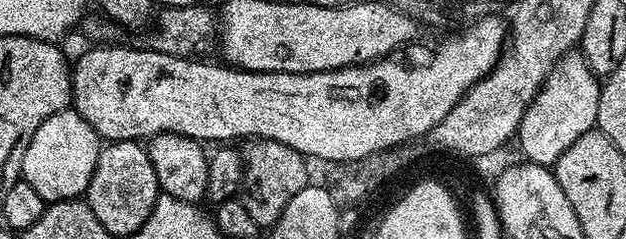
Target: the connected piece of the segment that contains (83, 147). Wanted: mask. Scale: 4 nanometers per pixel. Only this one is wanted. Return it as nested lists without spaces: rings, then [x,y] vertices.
[[[70,108],[55,112],[55,116],[47,116],[47,120],[35,128],[35,136],[31,136],[27,152],[23,152],[21,178],[31,184],[47,204],[81,198],[91,184],[102,145],[103,139],[91,124],[87,124],[87,120],[83,120],[83,116],[79,116],[77,110]]]

